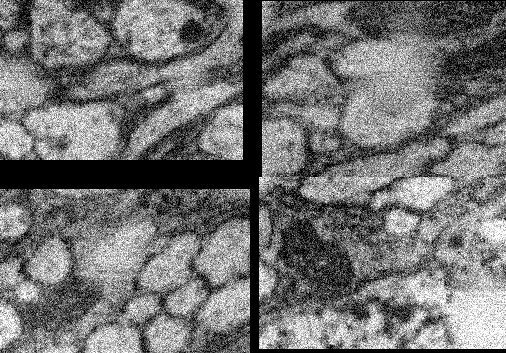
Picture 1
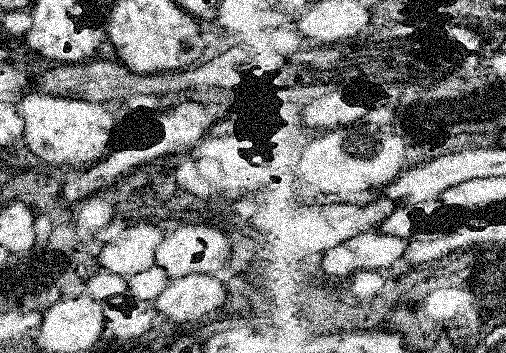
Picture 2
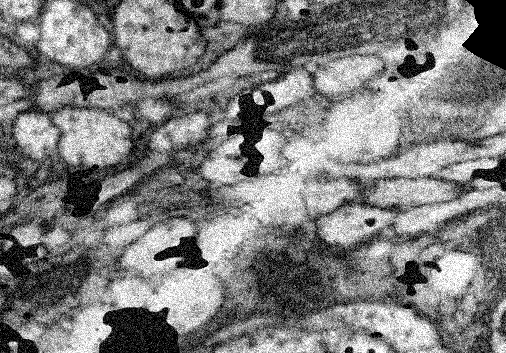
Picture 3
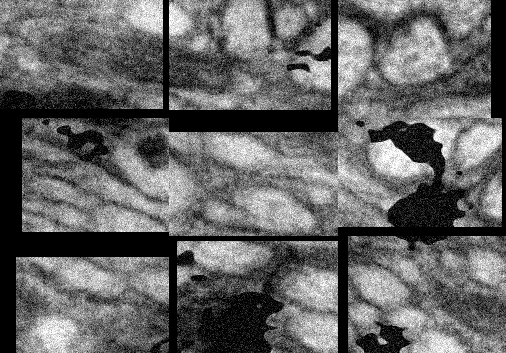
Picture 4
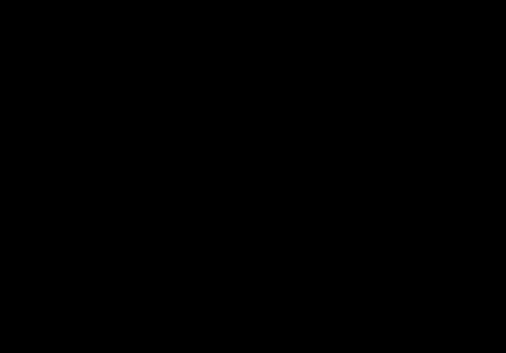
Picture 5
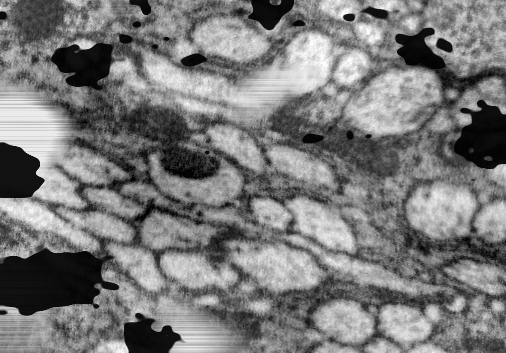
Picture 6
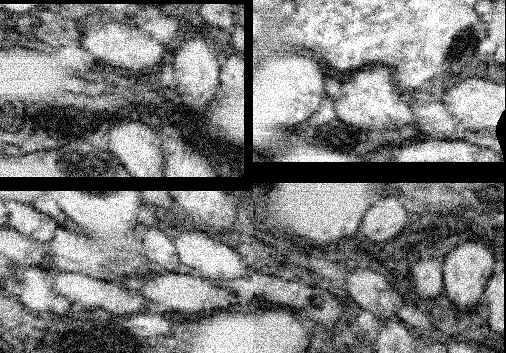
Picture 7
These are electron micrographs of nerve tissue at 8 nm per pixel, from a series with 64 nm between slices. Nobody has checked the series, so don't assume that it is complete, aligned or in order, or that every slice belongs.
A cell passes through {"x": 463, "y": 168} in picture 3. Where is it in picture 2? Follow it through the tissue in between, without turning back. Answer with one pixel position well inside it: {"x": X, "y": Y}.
{"x": 480, "y": 192}

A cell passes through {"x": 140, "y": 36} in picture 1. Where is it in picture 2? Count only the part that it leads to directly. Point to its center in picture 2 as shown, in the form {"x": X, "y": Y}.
{"x": 150, "y": 33}

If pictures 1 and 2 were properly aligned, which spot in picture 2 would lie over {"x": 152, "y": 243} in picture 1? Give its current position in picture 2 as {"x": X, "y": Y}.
{"x": 119, "y": 223}

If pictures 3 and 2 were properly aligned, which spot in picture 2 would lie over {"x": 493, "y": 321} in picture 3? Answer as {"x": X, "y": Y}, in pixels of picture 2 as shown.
{"x": 481, "y": 352}

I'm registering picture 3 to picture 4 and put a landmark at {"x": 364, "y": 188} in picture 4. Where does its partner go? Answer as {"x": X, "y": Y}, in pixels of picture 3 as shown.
{"x": 139, "y": 172}

